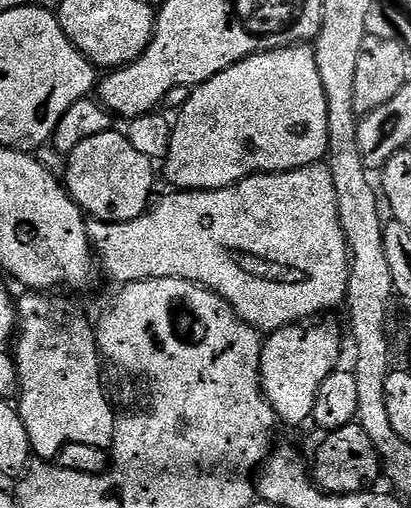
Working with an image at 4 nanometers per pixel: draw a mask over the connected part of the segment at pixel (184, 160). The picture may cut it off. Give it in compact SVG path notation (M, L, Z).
M302 42L289 45L285 48L269 49L266 52L258 52L239 63L233 64L225 71L221 71L215 78L209 79L206 83L200 84L192 89L188 101L178 111L175 118L171 146L166 159L165 170L170 182L179 190L184 191L213 191L223 189L229 185L237 184L249 176L258 172L288 172L291 169L302 168L304 165L322 161L328 153L329 143L327 142L327 100L323 91L323 82L320 81L318 66L315 63L315 54L310 43Z

